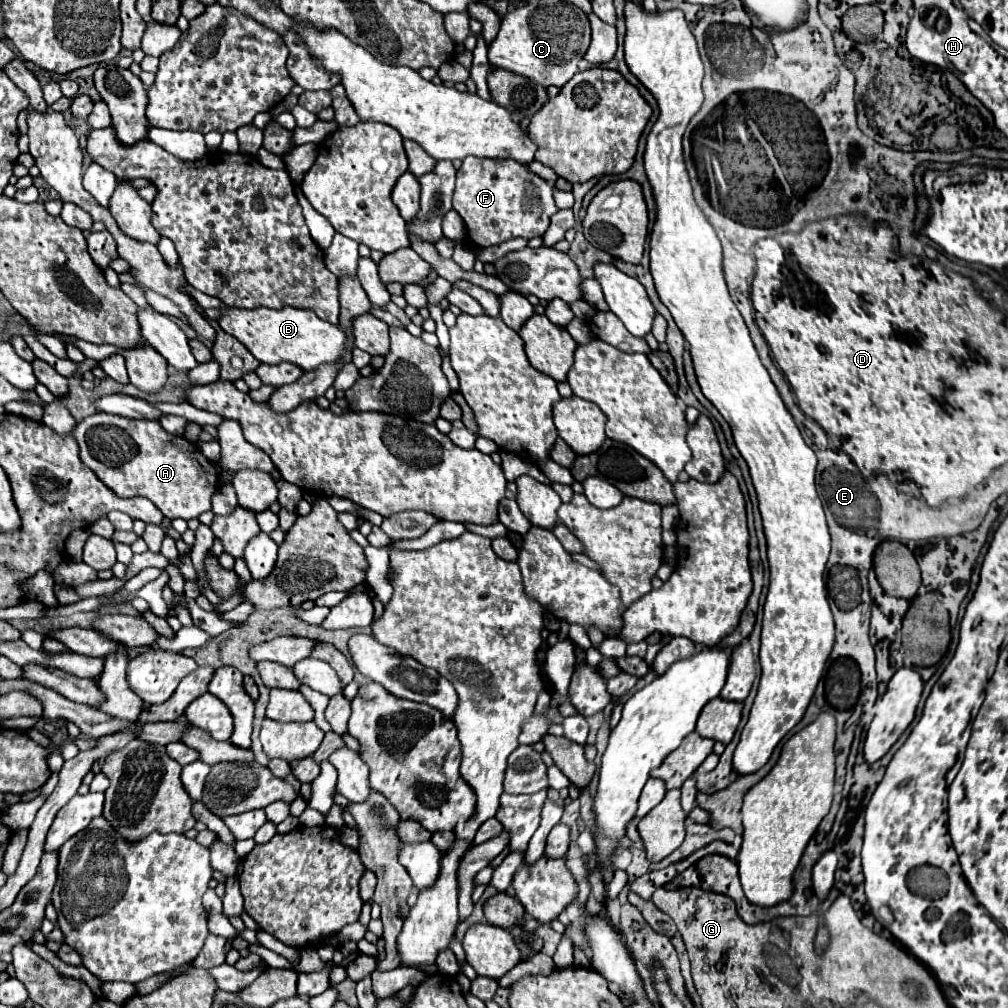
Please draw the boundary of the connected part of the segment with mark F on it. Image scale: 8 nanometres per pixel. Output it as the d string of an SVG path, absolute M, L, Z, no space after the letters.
M479 157L463 159L463 165L457 171L453 209L461 215L467 227L467 245L483 249L515 237L541 237L549 227L551 215L557 213L553 185L545 179L515 161L491 161Z

